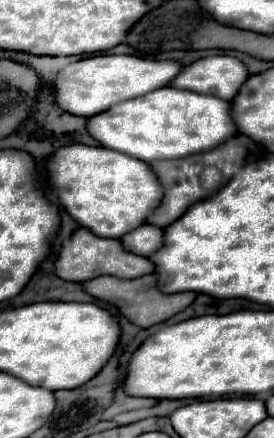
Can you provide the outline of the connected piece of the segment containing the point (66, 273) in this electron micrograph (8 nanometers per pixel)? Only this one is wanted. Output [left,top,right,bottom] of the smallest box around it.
[57,228,153,282]

